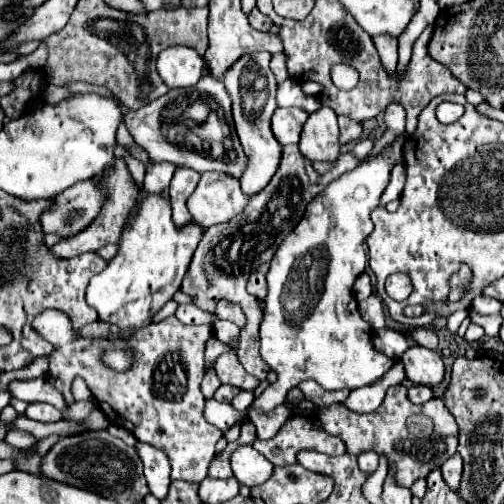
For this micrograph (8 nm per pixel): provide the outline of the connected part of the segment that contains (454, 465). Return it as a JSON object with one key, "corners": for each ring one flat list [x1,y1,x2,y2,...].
{"corners":[[458,453,452,455,440,469,442,469,442,477,448,483,448,487,458,489,460,487,460,477,462,477,462,457]]}

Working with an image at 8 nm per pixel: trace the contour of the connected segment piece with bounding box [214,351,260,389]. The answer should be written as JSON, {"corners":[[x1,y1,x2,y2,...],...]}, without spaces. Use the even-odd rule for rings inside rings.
{"corners":[[234,351,222,353,218,357,214,369,216,369,216,375,218,375,220,381,226,383,226,385,240,387,240,389,256,389,258,383,260,383,256,377,252,377,244,371,244,367,240,365]]}

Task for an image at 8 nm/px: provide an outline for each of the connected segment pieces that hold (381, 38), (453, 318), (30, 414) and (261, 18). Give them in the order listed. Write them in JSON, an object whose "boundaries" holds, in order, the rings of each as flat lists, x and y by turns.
{"boundaries":[[[378,35,374,37,374,43,376,43,376,49,380,53,380,59,384,63,384,69,388,73,396,71,396,63,398,63,398,41,388,37,388,35]],[[461,310,453,313,447,318,447,329,456,334,463,320,468,316,467,310]],[[30,403,28,411,26,411,26,417,34,419,34,421,42,421,42,423,62,421,62,413,48,403]],[[254,9,252,13,250,13,250,25,254,27,254,29,258,29,258,31,270,31,272,29,272,19,268,19,266,15,262,15,258,9]]]}

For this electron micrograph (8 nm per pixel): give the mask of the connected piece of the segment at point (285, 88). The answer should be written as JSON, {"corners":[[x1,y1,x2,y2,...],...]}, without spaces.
{"corners":[[288,77,284,83,278,85,278,105,280,107,300,107,300,109,308,105,308,97,300,89,298,81]]}

